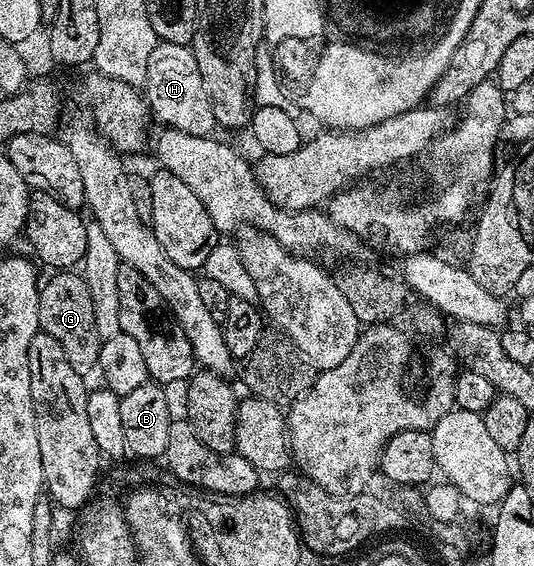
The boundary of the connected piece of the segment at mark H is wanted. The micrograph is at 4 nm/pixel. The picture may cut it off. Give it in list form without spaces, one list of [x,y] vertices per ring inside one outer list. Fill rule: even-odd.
[[[156,41],[153,52],[149,52],[145,97],[152,115],[158,121],[160,118],[164,127],[198,138],[206,138],[216,133],[217,123],[211,97],[201,80],[201,68],[197,68],[195,51],[191,46]]]

